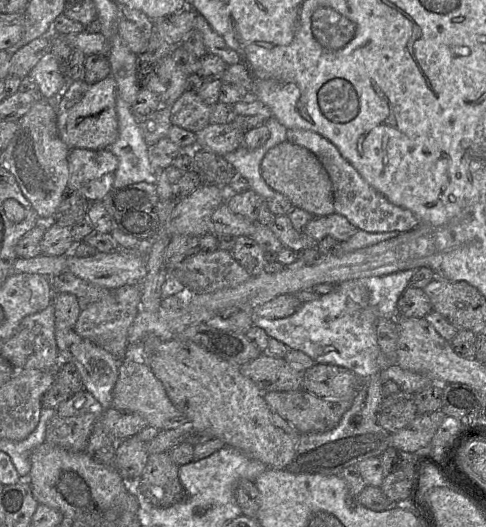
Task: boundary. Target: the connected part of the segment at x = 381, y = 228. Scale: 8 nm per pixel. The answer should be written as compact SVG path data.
M287 129L286 135L289 142L308 149L318 158L332 183L334 213L344 216L357 229L370 233L408 232L419 225L419 220L411 211L392 204L369 185L329 140L310 130Z

